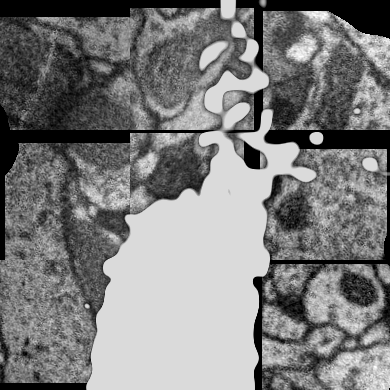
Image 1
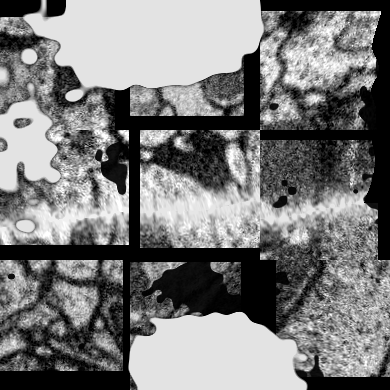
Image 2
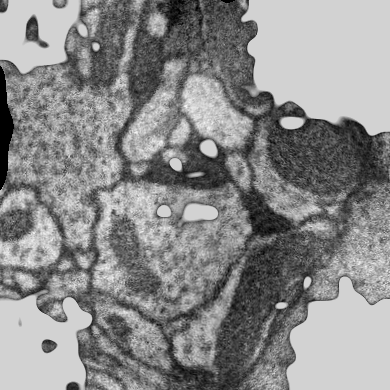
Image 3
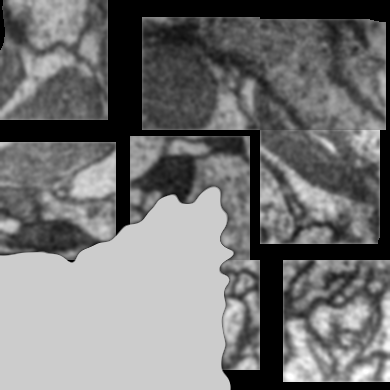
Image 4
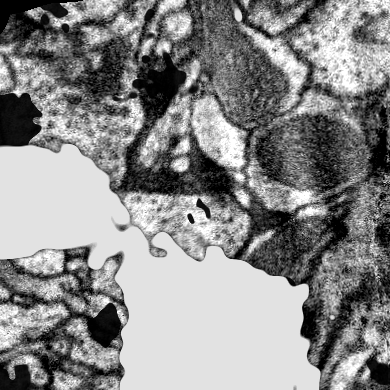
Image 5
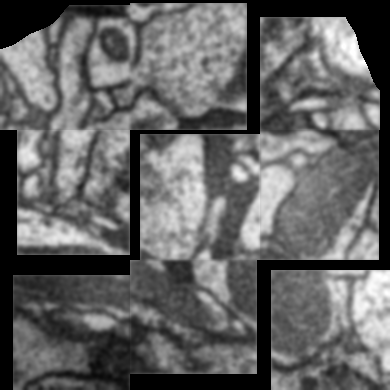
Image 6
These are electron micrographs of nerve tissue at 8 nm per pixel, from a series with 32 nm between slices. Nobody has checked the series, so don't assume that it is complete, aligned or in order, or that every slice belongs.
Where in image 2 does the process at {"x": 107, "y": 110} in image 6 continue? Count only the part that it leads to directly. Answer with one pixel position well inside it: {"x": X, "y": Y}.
{"x": 102, "y": 240}

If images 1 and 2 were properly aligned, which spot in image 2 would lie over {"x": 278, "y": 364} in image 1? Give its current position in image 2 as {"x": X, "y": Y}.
{"x": 66, "y": 309}

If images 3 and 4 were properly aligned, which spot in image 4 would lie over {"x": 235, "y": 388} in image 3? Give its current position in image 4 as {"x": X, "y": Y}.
{"x": 355, "y": 175}

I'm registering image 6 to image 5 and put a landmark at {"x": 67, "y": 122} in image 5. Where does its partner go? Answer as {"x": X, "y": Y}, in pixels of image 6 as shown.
{"x": 223, "y": 55}

